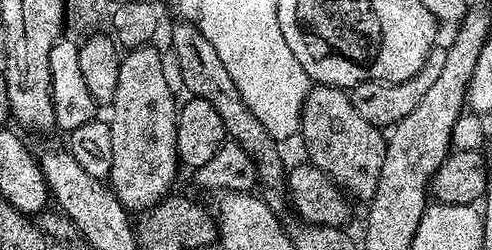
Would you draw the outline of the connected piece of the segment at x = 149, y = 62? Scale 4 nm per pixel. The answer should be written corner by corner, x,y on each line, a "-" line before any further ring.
154,45
126,51
119,59
117,92
109,107
113,132
113,168
109,185
129,212
142,212
168,197
175,173
181,170
177,152
176,91
165,84
161,53

